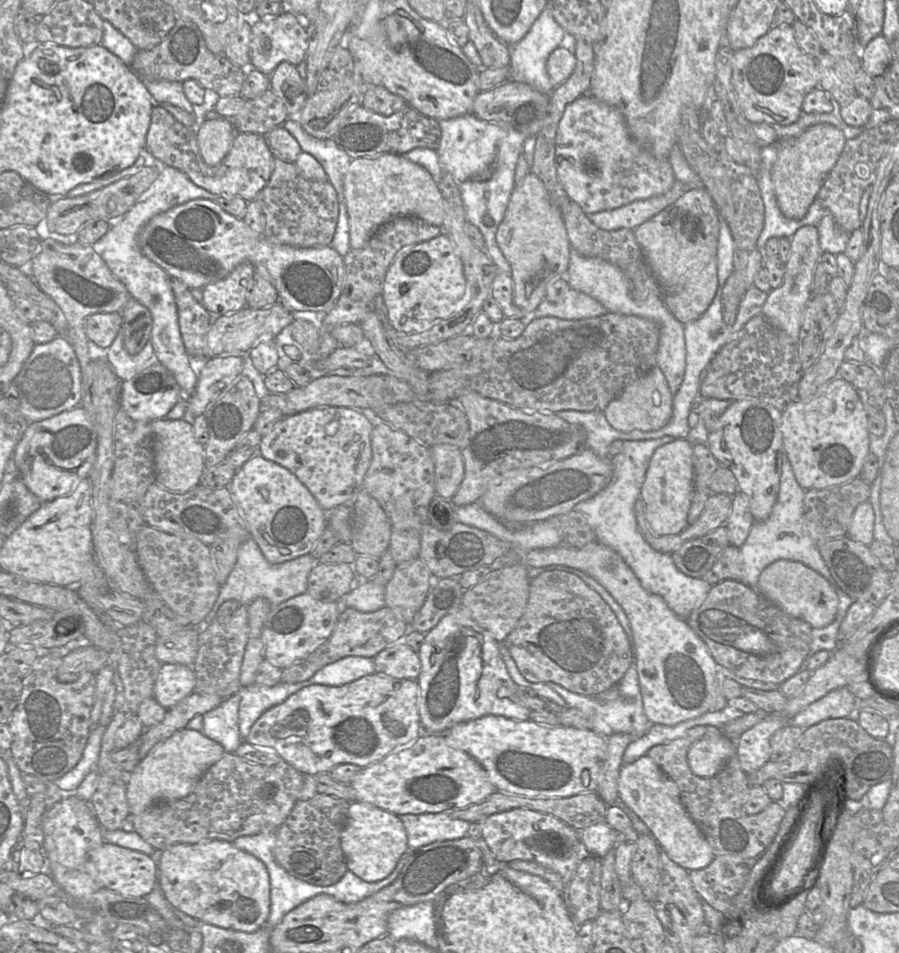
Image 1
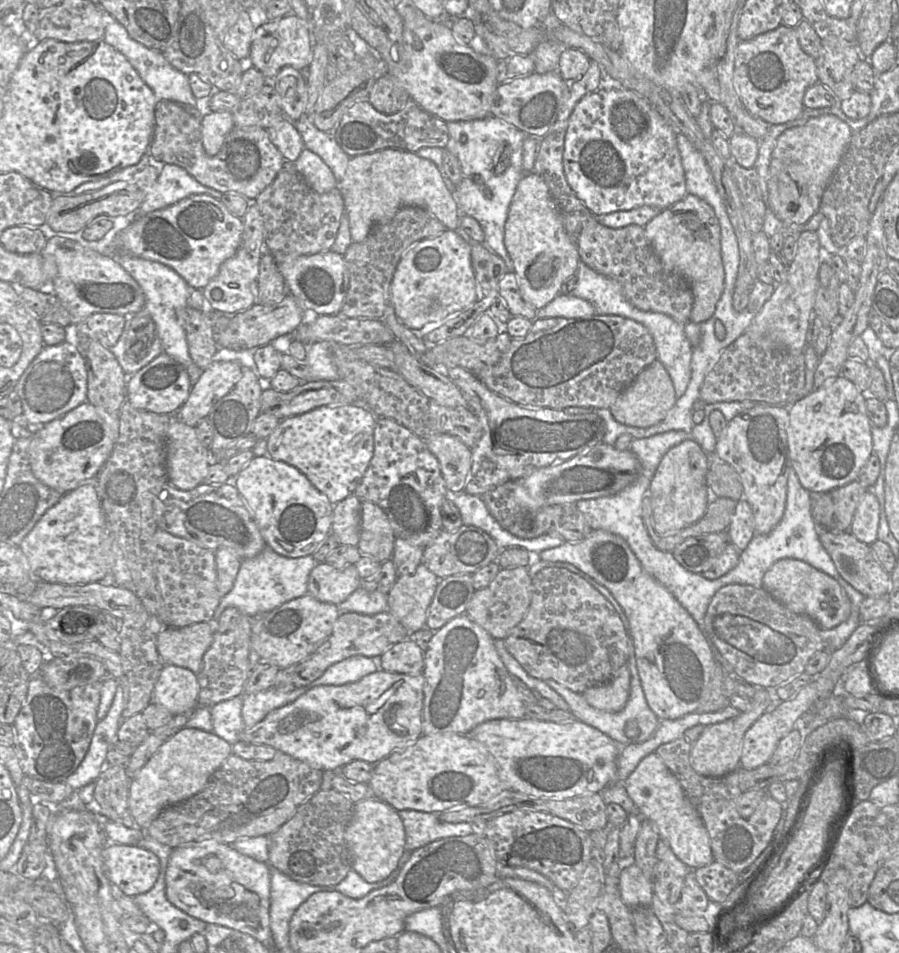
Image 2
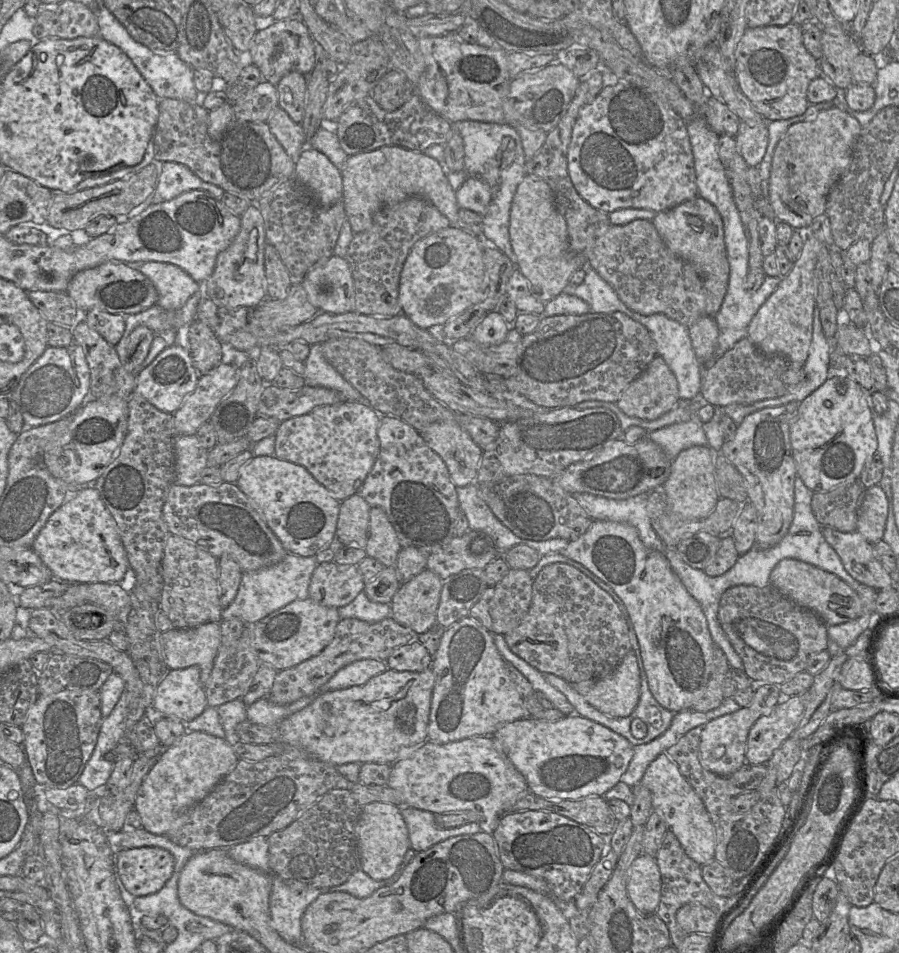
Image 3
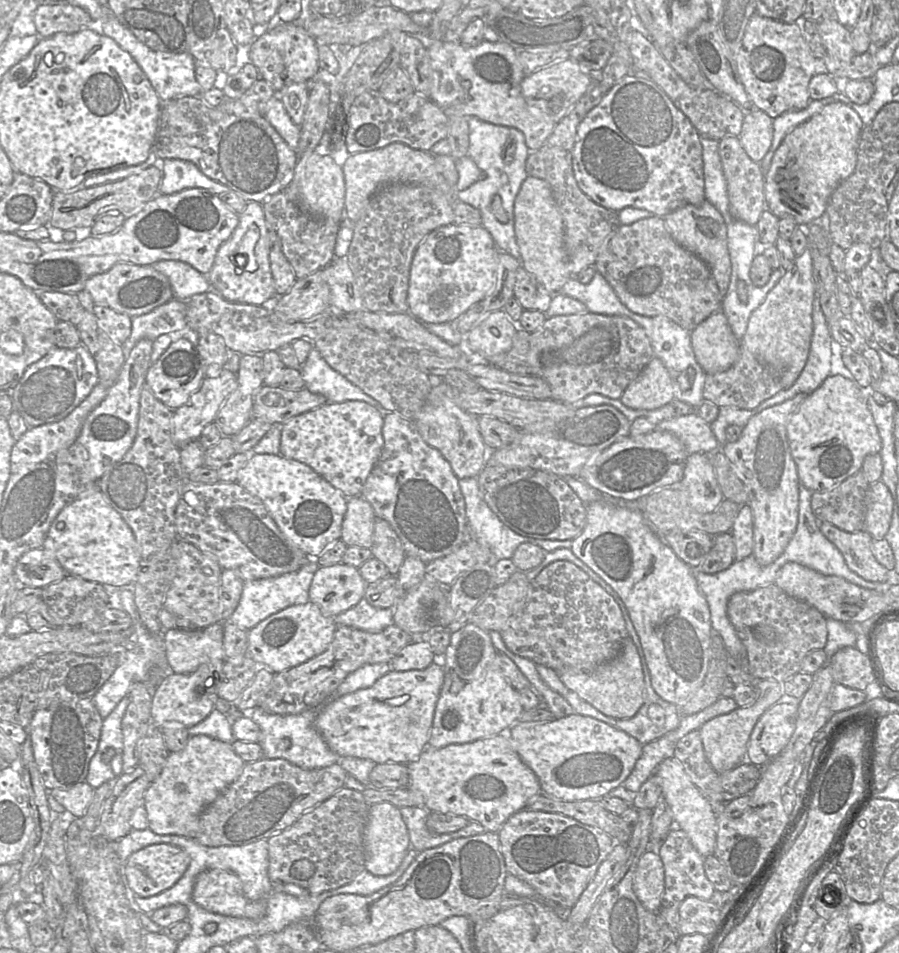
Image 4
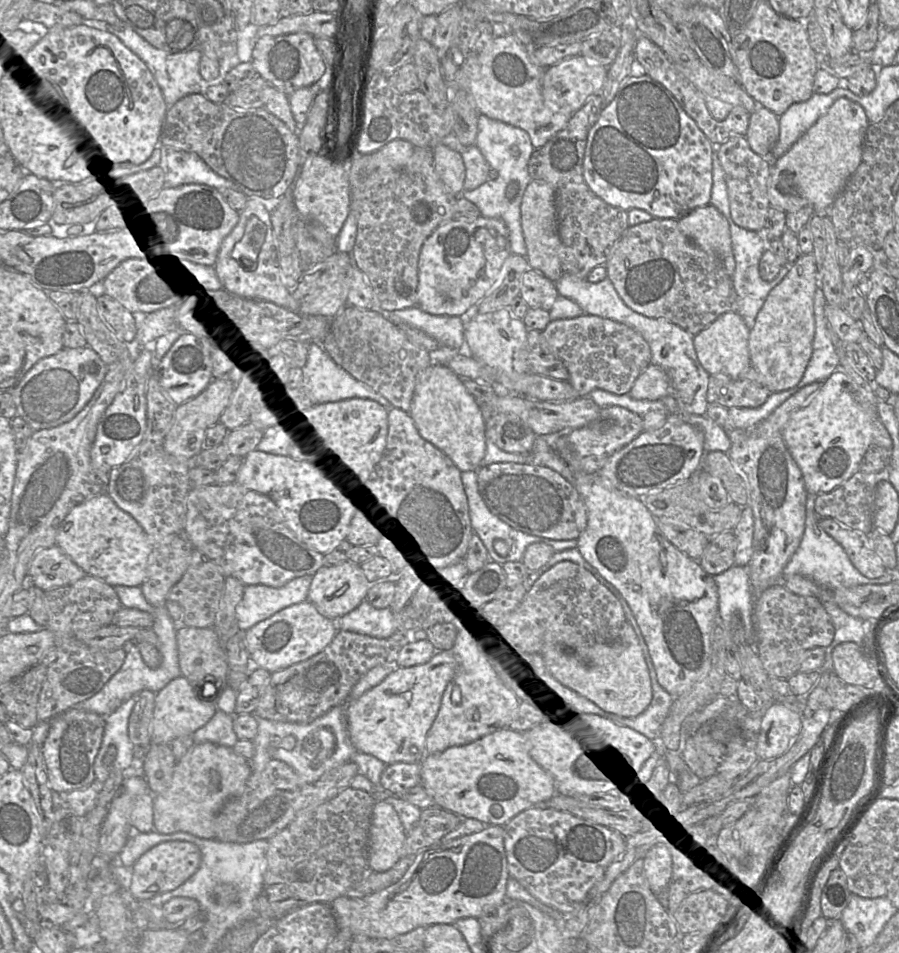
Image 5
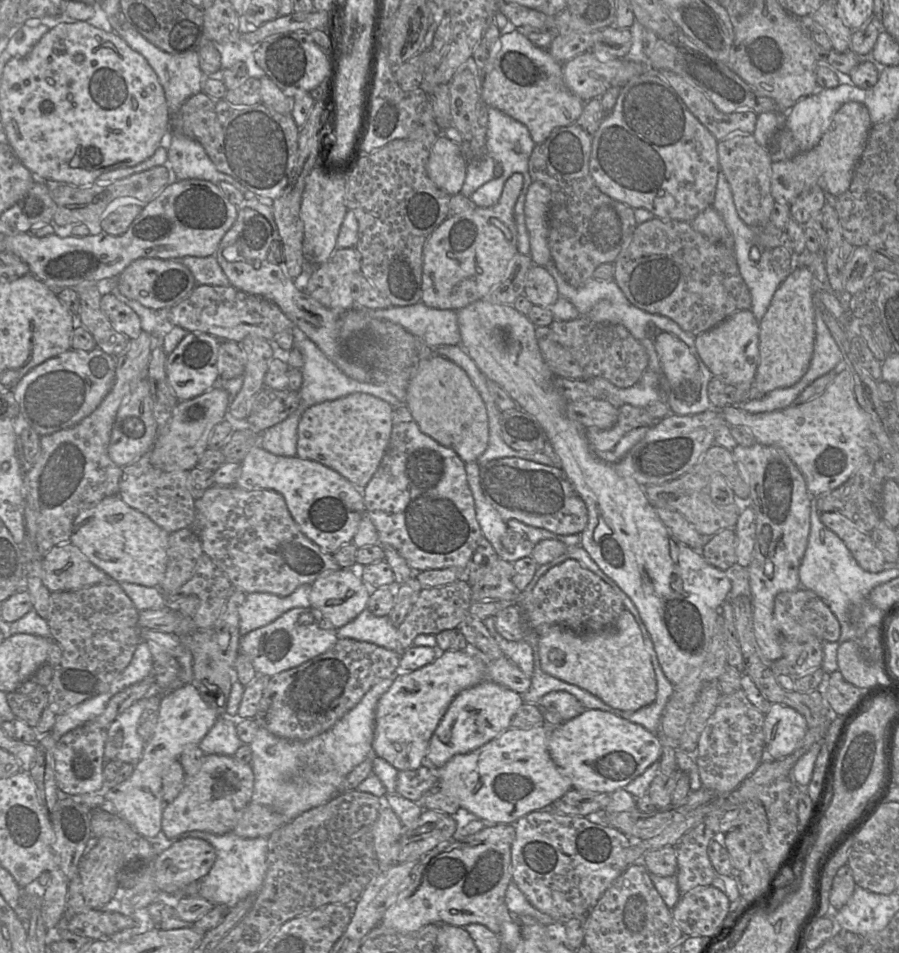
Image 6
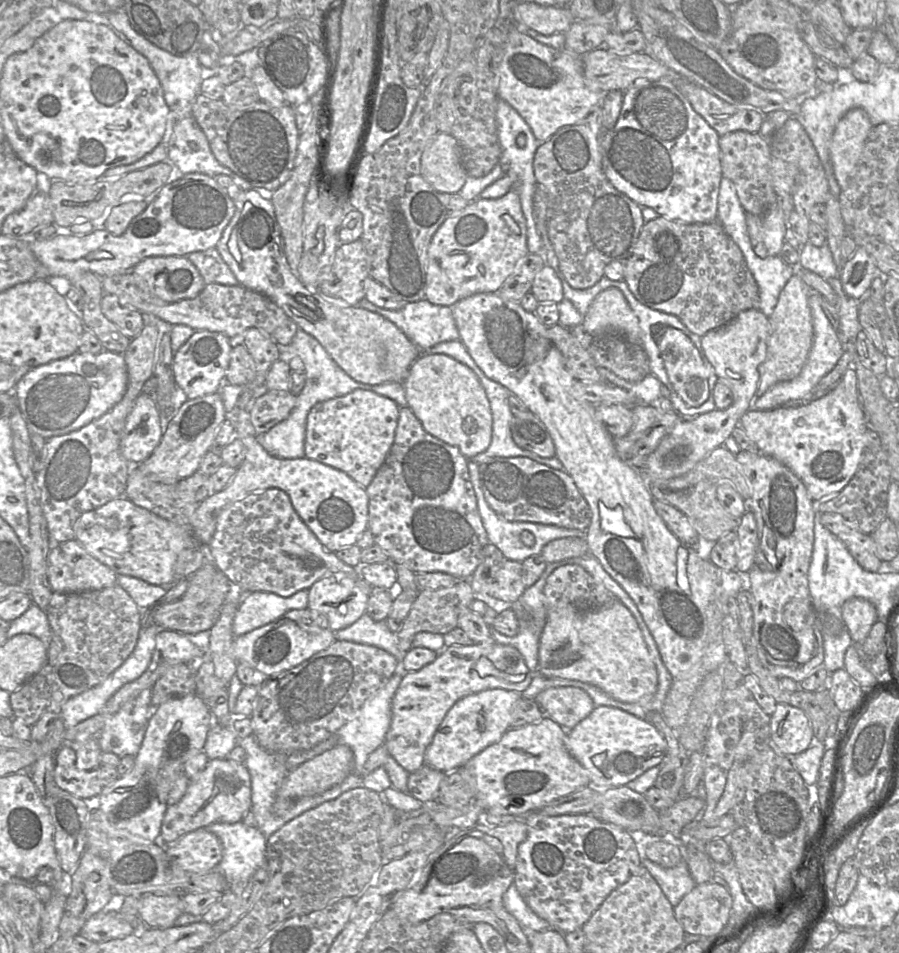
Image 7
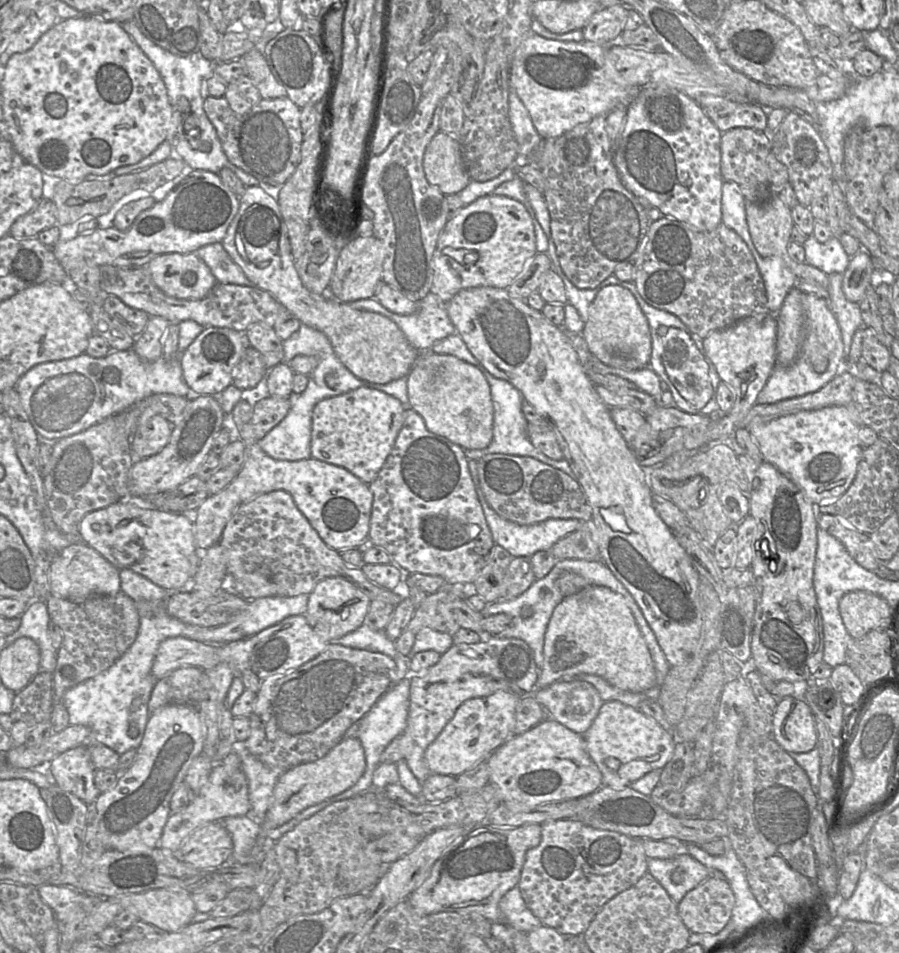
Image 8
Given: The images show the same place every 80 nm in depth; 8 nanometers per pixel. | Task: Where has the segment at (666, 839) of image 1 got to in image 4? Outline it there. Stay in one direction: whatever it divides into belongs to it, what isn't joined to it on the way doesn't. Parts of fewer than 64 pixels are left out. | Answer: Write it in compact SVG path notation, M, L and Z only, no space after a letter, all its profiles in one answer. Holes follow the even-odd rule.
M674 757L666 758L657 766L654 775L658 778L662 799L672 812L674 825L687 834L695 849L703 857L713 855L718 831L716 813L709 800L686 774L681 762Z

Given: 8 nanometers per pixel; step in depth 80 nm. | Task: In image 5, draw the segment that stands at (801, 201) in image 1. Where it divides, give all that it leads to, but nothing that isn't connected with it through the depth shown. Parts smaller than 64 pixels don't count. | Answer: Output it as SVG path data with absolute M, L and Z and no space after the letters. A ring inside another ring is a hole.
M837 99L786 153L771 163L767 187L770 206L785 213L811 206L814 214L825 214L861 162L869 125L861 105Z

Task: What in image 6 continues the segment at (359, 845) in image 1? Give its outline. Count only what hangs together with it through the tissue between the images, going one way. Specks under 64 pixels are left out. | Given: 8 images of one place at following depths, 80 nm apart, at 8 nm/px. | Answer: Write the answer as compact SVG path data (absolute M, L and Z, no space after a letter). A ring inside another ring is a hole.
M387 805L382 806L374 825L374 848L380 871L398 863L399 842L403 824L395 812Z

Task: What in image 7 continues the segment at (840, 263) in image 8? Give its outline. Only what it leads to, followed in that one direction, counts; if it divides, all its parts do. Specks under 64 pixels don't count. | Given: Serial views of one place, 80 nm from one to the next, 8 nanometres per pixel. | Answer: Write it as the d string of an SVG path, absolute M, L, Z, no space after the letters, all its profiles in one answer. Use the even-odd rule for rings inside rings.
M808 241L803 245L800 251L799 267L818 274L827 281L839 277L838 268L826 244L822 247L816 247Z

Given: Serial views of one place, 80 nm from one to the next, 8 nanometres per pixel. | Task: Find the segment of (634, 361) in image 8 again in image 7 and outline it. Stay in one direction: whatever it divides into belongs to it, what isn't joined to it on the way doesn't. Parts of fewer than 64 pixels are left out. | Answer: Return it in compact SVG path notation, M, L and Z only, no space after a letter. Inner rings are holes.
M615 287L600 292L583 316L583 327L592 335L620 333L641 345L639 320L623 293Z

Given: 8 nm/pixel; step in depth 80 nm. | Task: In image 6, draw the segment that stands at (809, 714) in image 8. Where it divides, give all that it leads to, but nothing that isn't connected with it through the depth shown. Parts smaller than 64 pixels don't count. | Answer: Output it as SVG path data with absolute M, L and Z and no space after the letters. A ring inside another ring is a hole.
M773 703L764 715L763 730L767 757L781 759L802 745L808 725L805 717L795 709Z

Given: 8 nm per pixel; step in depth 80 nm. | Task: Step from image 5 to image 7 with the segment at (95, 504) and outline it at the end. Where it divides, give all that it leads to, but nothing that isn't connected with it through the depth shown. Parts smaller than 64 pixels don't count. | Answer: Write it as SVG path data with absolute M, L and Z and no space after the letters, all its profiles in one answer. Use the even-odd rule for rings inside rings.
M126 497L113 499L106 504L84 512L74 526L75 540L102 564L108 566L118 575L139 578L149 584L167 588L174 583L174 567L177 558L186 546L186 537L191 534L189 526L177 525L159 517L151 511L135 505Z

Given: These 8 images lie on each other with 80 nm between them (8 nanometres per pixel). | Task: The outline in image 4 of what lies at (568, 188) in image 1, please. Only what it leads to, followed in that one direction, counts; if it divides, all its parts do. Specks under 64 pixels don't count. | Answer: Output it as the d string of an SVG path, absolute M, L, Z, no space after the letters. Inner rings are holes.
M629 74L603 94L599 104L585 116L577 128L572 153L572 166L580 190L596 204L616 212L626 207L635 207L645 209L653 215L665 216L682 206L699 204L705 199L701 135L684 113L674 105L663 89L647 75Z

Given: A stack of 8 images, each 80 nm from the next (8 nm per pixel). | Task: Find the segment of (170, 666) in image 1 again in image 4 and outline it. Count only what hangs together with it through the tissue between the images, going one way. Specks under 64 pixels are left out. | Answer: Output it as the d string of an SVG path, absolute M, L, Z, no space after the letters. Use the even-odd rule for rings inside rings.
M170 672L153 691L151 706L152 723L161 728L189 728L203 721L215 708L212 697L203 696L196 688L195 672L179 674Z

